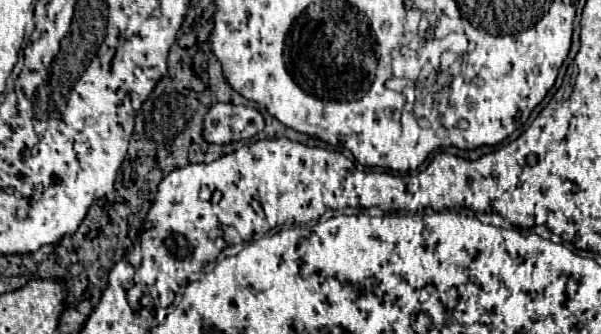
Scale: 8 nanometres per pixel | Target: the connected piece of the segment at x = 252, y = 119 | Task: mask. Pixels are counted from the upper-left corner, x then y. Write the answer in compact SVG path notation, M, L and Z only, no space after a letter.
M215 104L209 108L203 122L203 140L209 144L229 144L249 140L265 126L263 116L249 106Z

